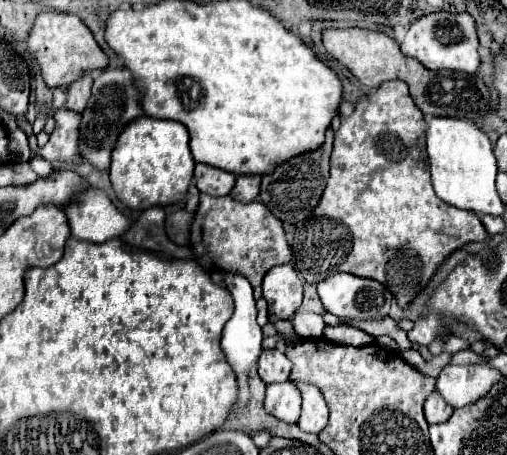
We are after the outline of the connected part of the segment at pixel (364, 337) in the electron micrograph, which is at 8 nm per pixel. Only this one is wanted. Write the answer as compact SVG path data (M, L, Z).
M325 325L323 329L323 337L333 341L333 343L341 343L341 345L353 345L353 347L361 347L361 345L367 345L367 343L373 343L375 339L371 335L367 335L365 331L359 331L359 329L353 329L353 327L347 327L347 325Z

